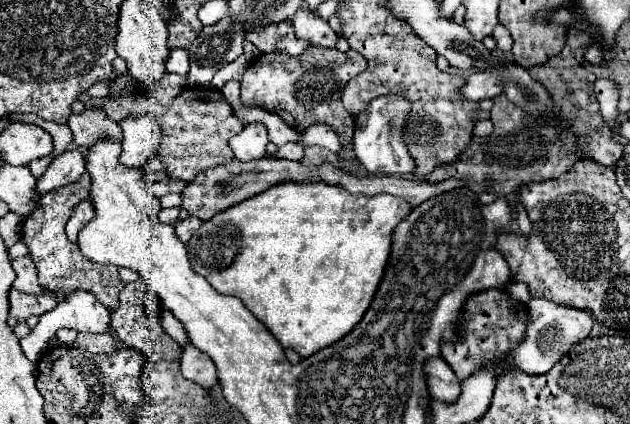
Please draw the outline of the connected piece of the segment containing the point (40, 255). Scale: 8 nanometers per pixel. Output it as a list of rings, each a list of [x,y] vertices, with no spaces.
[[[86,171],[75,183],[46,193],[40,201],[40,207],[24,219],[22,241],[30,249],[30,257],[38,269],[38,279],[44,289],[56,291],[58,295],[70,295],[76,289],[84,289],[88,293],[94,293],[94,297],[100,303],[104,303],[106,309],[114,311],[118,307],[120,289],[124,287],[124,283],[120,281],[120,275],[118,275],[118,267],[100,265],[100,263],[86,259],[80,253],[78,245],[70,243],[70,239],[66,237],[66,231],[64,231],[74,205],[80,203],[82,199],[88,198],[90,187],[91,177]]]

